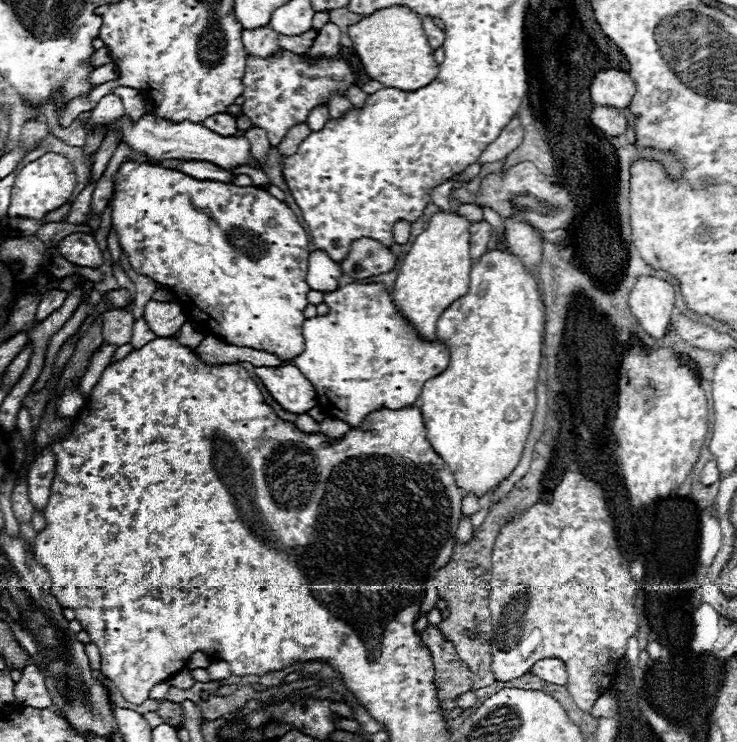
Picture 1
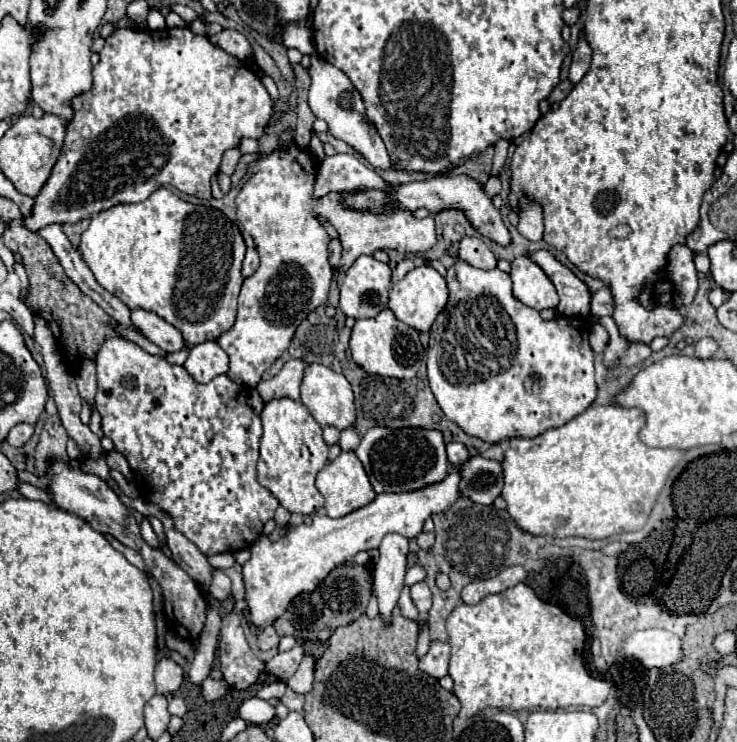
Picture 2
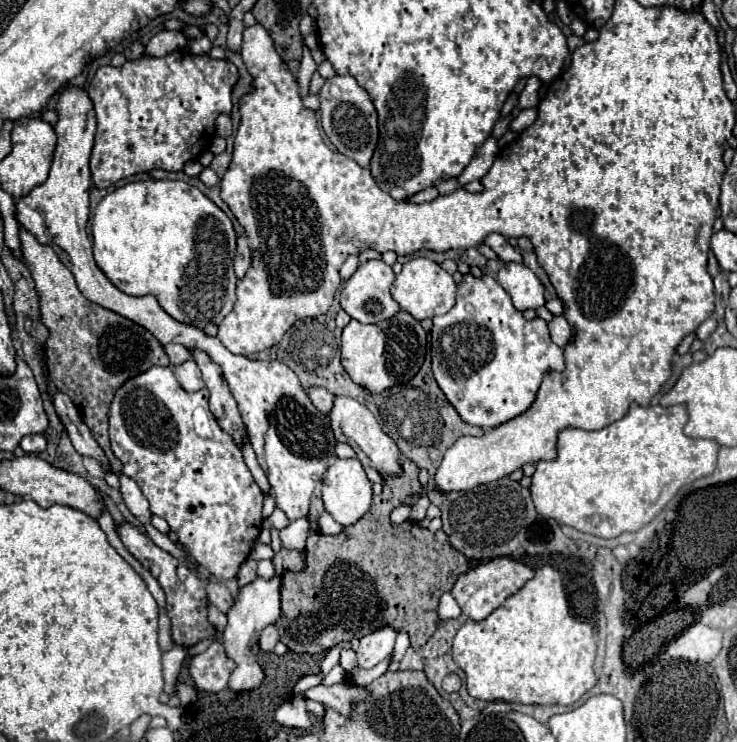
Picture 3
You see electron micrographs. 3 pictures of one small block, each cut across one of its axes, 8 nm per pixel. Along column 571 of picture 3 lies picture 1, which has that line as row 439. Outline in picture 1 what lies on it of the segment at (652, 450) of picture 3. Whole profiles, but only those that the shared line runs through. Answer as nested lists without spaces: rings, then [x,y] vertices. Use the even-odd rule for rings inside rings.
[[[488,250],[470,268],[468,292],[452,302],[440,316],[436,332],[450,348],[448,368],[428,380],[420,394],[420,410],[428,428],[428,442],[450,466],[456,484],[468,492],[482,496],[486,490],[502,482],[518,464],[526,444],[532,414],[536,408],[536,382],[542,364],[546,308],[538,280],[524,268],[522,260],[508,250]]]

